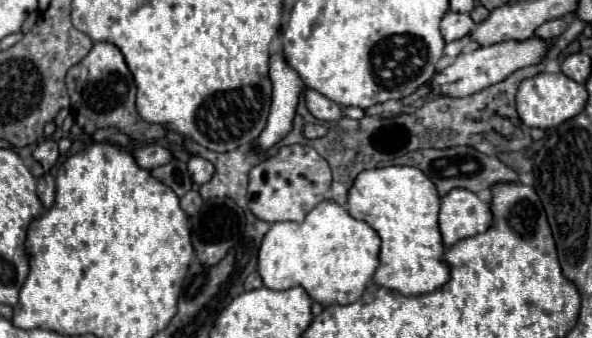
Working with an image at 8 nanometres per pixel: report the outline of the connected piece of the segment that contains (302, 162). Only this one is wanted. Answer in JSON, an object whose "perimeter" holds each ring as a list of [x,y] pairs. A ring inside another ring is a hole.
{"perimeter":[[[288,145],[280,147],[276,155],[260,161],[248,175],[248,209],[262,221],[278,223],[278,221],[294,221],[300,223],[308,211],[312,211],[318,203],[326,199],[326,191],[332,185],[332,173],[324,157],[320,157],[312,147],[304,145]]]}

